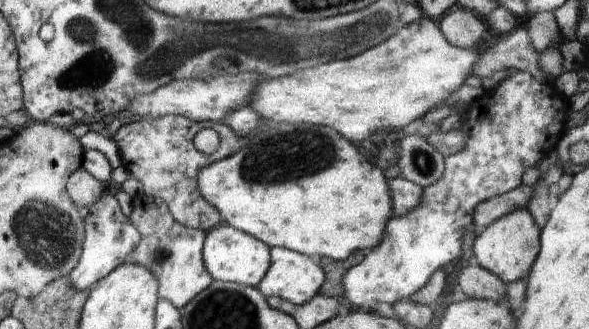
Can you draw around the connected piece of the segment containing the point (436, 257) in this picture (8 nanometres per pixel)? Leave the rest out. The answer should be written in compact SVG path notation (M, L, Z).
M519 71L508 76L497 88L485 91L460 115L461 129L468 135L466 146L456 154L447 156L442 178L422 188L420 204L406 216L391 217L386 222L382 240L364 255L363 259L342 276L343 299L356 308L372 308L375 304L395 304L426 286L432 274L462 253L466 227L473 223L476 205L483 200L502 196L522 183L527 168L540 163L552 151L566 130L566 114L570 112L570 97L554 87L553 80L534 80L530 74Z

